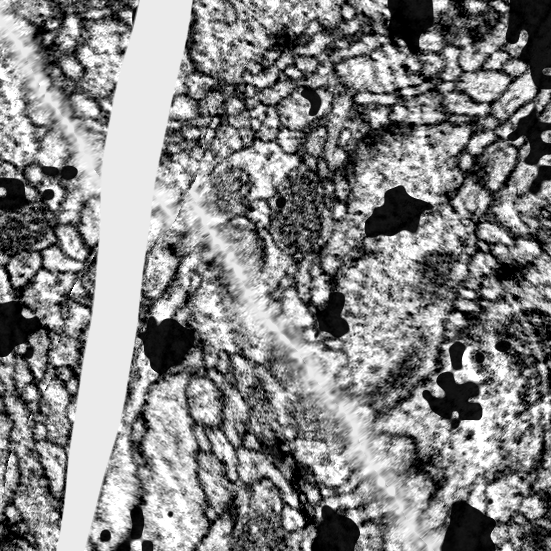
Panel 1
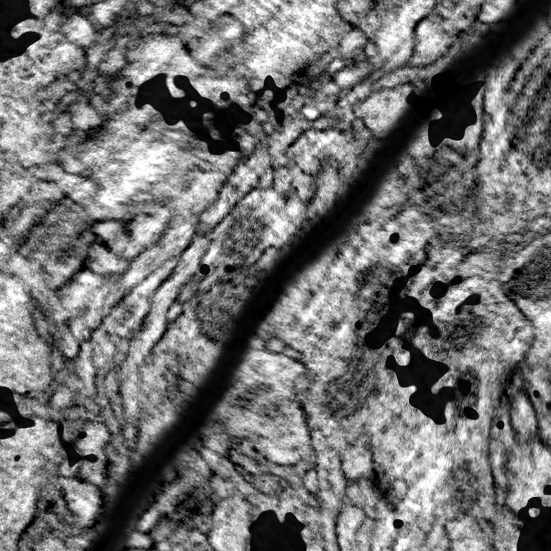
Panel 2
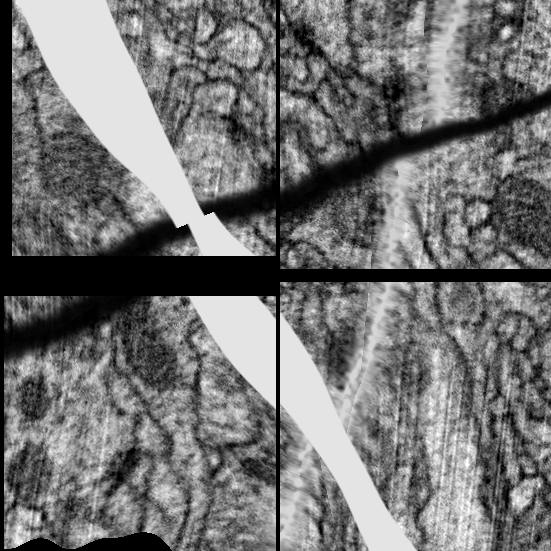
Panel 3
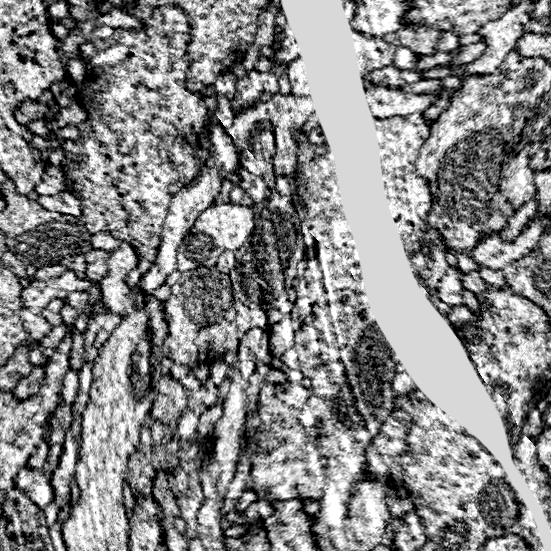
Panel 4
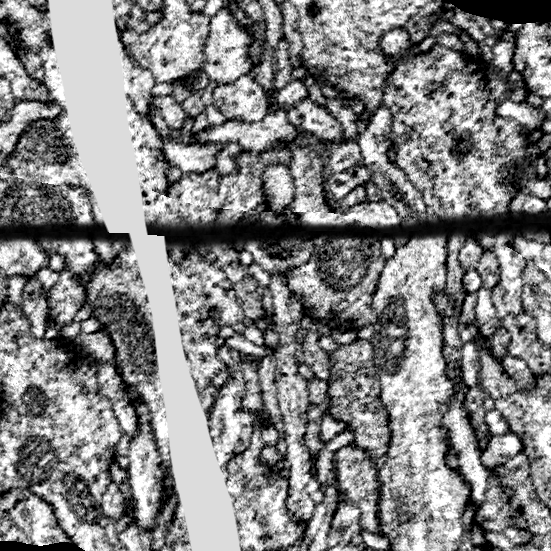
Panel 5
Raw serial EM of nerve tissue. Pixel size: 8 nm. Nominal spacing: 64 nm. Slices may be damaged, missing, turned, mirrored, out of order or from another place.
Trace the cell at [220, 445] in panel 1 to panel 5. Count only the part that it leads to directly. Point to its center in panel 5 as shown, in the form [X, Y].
[355, 476]

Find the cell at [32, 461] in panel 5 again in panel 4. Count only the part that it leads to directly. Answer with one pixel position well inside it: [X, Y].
[476, 477]

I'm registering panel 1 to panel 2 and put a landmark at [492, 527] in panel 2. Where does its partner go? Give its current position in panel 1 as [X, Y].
[531, 489]

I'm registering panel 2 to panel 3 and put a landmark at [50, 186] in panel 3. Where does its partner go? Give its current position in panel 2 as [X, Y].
[469, 213]

